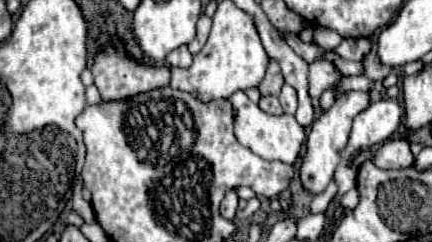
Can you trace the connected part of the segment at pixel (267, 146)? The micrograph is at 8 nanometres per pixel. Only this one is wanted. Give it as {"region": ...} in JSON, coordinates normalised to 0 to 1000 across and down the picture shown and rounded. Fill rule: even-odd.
{"region":[[[565,380],[537,388],[532,421],[542,438],[542,554],[560,603],[579,612],[588,636],[597,636],[611,661],[648,661],[662,678],[685,669],[685,653],[699,620],[699,595],[708,579],[708,554],[681,479],[671,479],[671,471],[653,471],[653,479],[616,471],[597,446],[597,430],[579,421]]]}

